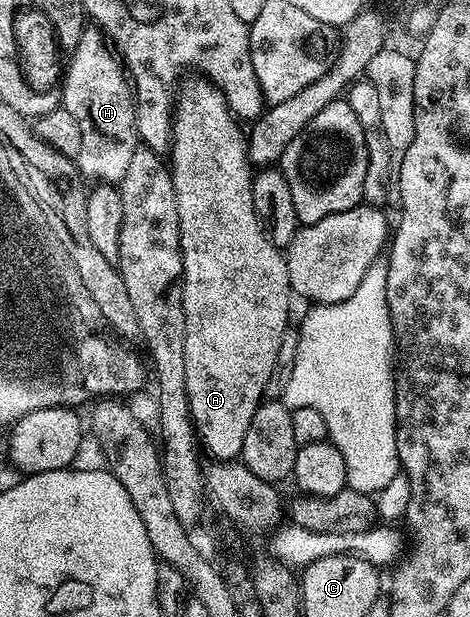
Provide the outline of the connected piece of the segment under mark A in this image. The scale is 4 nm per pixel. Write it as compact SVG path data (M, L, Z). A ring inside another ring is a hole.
M212 87L198 89L191 97L186 97L177 104L176 114L172 122L172 148L168 153L170 178L174 180L176 191L176 211L178 212L178 226L180 227L180 247L182 248L181 291L184 319L186 320L186 334L184 335L184 375L186 376L186 390L190 414L194 420L194 429L198 432L201 448L214 456L218 463L230 463L241 458L244 447L244 435L248 435L248 423L252 423L252 415L256 415L259 405L266 397L268 375L272 375L272 367L276 367L276 355L280 355L280 339L284 339L284 331L291 324L290 297L292 290L288 279L288 267L283 250L277 249L262 230L258 221L256 207L252 203L252 164L247 157L247 134L238 130L239 122L230 112L230 104L226 97Z

